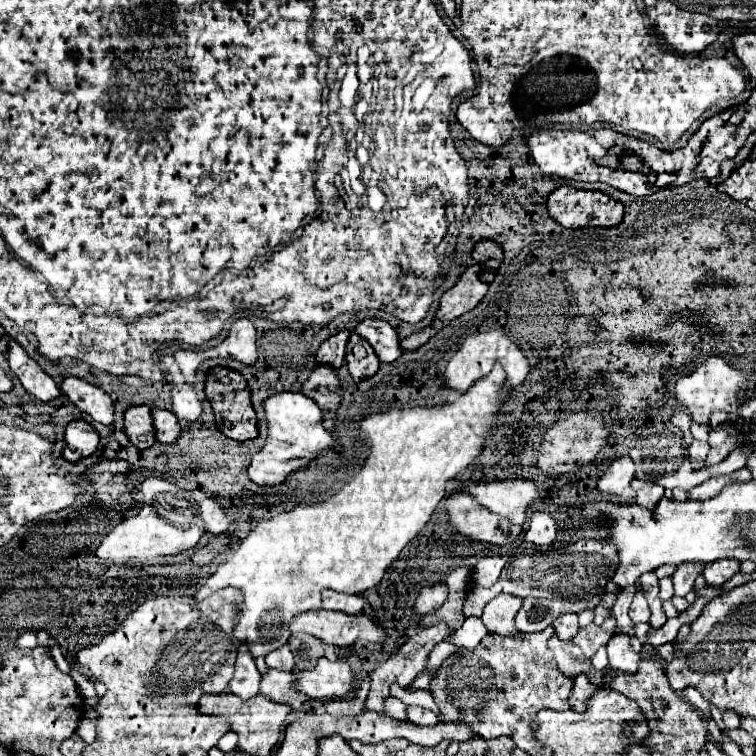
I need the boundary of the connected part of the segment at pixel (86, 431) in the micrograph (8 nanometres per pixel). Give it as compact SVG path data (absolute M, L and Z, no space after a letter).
M73 420L65 432L63 458L67 462L79 462L91 456L97 450L97 444L99 444L99 434L93 430L93 426L85 420Z

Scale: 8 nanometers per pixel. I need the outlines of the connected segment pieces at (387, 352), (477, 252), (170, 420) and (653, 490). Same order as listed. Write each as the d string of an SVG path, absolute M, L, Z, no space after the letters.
M377 318L365 320L357 326L355 332L359 332L373 346L375 354L383 364L389 364L403 354L397 332L385 320L377 320Z
M481 240L475 244L475 250L473 250L473 260L485 270L485 272L491 272L495 274L501 266L501 260L503 260L503 250L497 242L493 240Z
M153 408L153 422L155 422L155 430L157 430L157 440L171 444L179 438L181 434L181 426L179 426L179 418L173 416L173 412L169 410L161 410L161 408Z
M633 480L631 486L637 492L637 504L643 508L655 508L657 500L661 500L665 496L665 488L661 488L659 484L653 484L653 482Z

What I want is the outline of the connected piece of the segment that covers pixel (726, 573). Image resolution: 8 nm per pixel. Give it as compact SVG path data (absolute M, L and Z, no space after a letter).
M725 558L725 560L705 564L703 578L711 586L721 586L725 580L729 580L737 572L739 572L739 562L733 560L733 558Z

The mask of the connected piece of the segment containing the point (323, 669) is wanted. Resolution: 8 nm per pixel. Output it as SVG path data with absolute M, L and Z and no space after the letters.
M319 658L313 670L309 672L293 670L293 672L297 674L295 688L317 700L343 700L355 688L353 670L343 660L331 662L327 658Z

